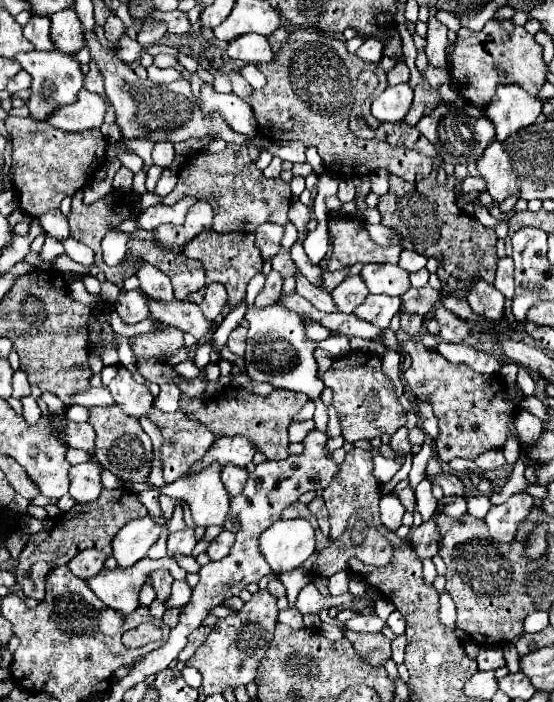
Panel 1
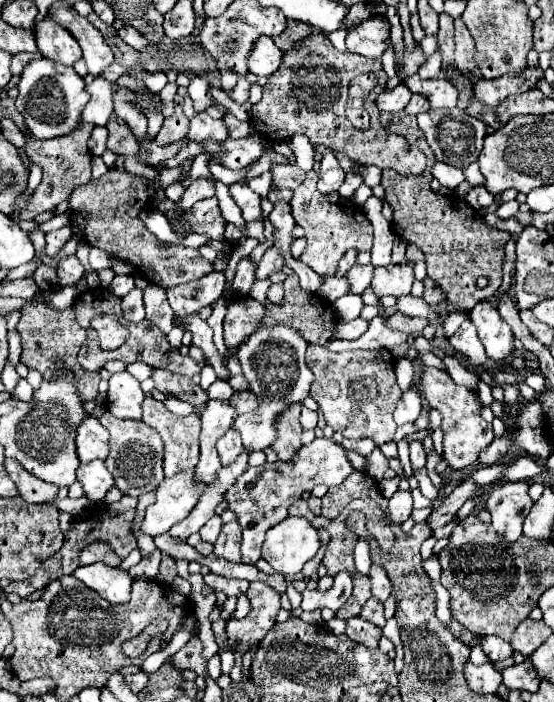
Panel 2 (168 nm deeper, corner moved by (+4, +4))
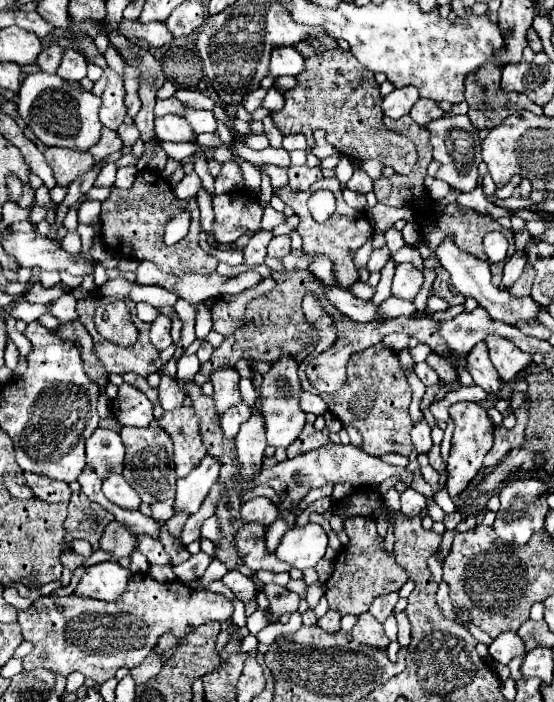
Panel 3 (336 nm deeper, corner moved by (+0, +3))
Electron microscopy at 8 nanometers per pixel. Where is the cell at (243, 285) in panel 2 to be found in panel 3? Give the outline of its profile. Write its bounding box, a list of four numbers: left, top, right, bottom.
[244,230,272,264]

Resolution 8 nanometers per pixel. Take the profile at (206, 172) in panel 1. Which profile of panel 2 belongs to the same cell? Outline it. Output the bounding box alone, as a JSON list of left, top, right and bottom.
[272,165,304,187]

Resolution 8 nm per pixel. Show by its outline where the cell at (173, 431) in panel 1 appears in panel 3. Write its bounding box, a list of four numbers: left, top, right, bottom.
[158,406,206,478]

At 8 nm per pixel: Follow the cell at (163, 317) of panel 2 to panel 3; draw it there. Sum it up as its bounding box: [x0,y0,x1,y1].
[150,314,172,350]

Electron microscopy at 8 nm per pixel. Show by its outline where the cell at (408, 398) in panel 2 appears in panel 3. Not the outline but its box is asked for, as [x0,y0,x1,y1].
[414,362,440,386]

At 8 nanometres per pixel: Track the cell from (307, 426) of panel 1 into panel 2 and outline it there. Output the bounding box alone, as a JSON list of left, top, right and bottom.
[299,407,318,429]

